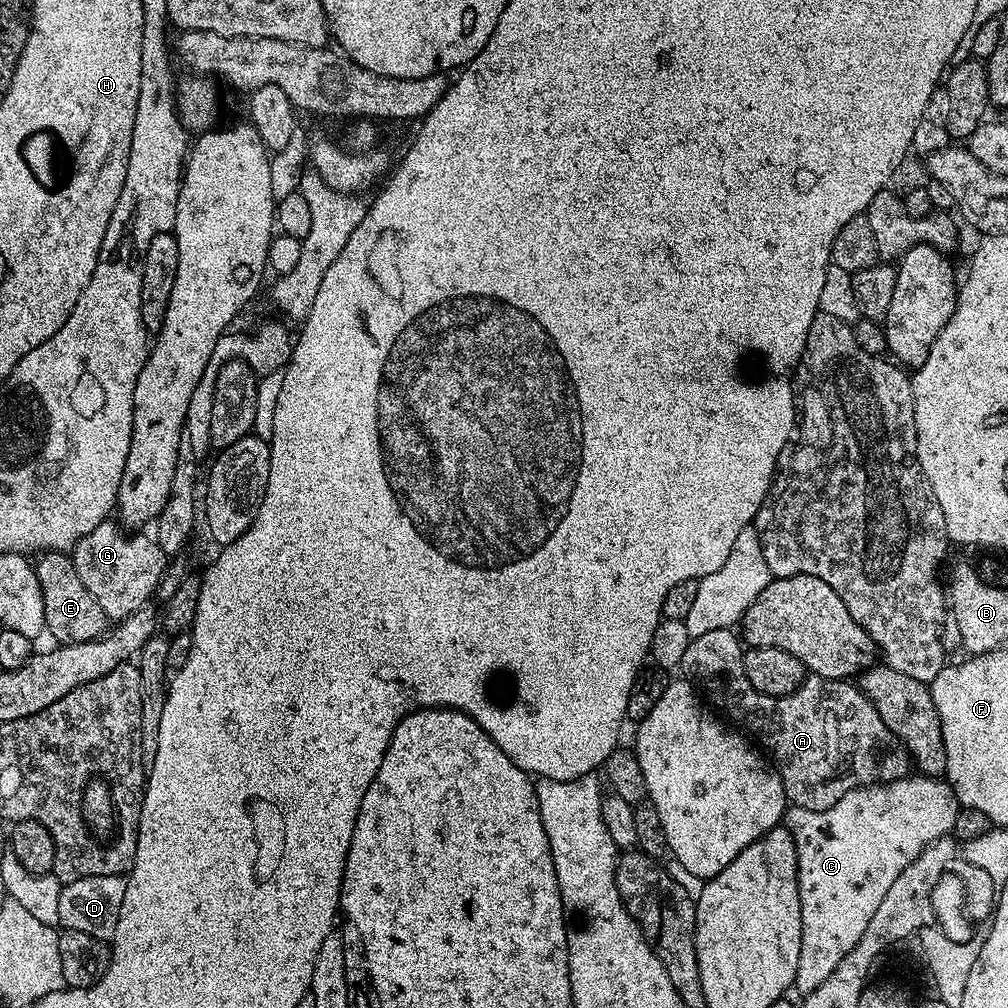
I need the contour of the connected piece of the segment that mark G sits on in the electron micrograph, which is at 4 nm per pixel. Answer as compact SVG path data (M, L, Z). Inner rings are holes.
M109 518L94 526L86 538L70 549L72 569L82 578L82 586L94 594L94 602L102 606L109 621L124 620L157 595L166 553L151 535L140 535L144 534L129 534L115 519Z

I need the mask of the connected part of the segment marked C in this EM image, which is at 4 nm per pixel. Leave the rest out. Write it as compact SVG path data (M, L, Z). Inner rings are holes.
M909 774L885 784L871 784L846 793L826 810L806 810L795 806L786 812L786 827L794 838L798 854L798 898L802 910L802 950L798 954L795 991L807 994L818 990L838 962L858 946L870 918L882 902L898 874L936 840L943 840L955 829L962 809L947 779L923 774Z

